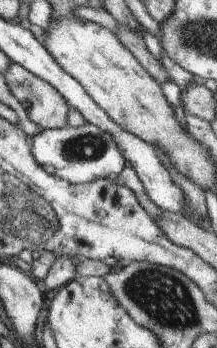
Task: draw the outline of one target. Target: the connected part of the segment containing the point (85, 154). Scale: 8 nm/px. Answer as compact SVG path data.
M90 123L80 127L66 125L61 129L44 129L29 137L29 149L32 158L44 172L73 185L116 176L125 162L110 135Z

